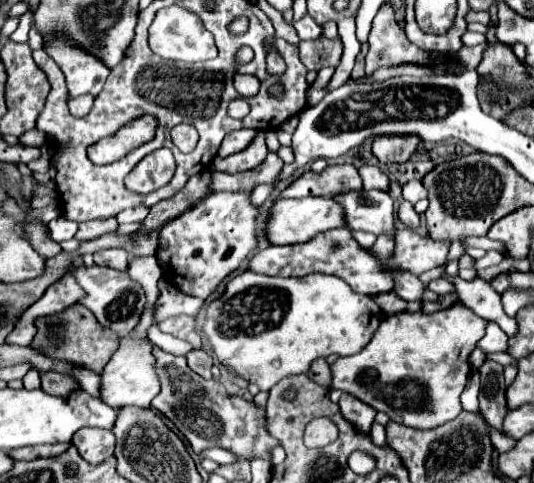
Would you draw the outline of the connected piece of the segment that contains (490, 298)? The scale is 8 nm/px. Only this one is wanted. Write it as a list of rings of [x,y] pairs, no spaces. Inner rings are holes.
[[[446,275],[446,279],[454,283],[464,305],[470,307],[476,315],[480,315],[482,319],[496,321],[508,337],[514,337],[518,333],[518,321],[504,313],[502,303],[500,303],[500,295],[494,289],[490,289],[490,285],[484,279],[478,277],[474,281],[464,281],[458,275],[456,277]]]

